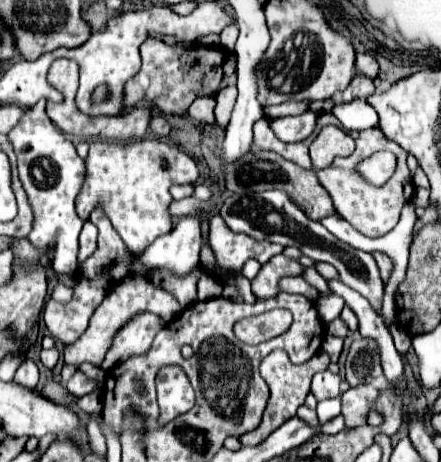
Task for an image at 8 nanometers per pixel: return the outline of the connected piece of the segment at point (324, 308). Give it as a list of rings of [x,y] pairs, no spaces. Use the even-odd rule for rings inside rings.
[[[335,294],[317,300],[317,310],[319,310],[319,316],[321,316],[321,320],[323,320],[325,324],[331,322],[331,320],[335,320],[335,318],[341,314],[343,306],[345,306],[345,304],[343,304],[343,298],[339,298],[339,296],[335,296]]]

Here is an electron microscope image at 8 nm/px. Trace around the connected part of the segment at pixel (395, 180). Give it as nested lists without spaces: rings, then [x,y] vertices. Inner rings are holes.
[[[369,128],[369,130],[361,130],[361,132],[349,132],[349,136],[353,136],[353,140],[357,144],[353,156],[337,158],[337,166],[331,166],[331,170],[317,172],[317,178],[319,178],[321,186],[331,194],[335,210],[339,212],[341,218],[345,218],[363,236],[379,238],[379,236],[385,236],[389,230],[395,228],[395,224],[399,222],[401,208],[413,198],[413,192],[415,192],[411,172],[407,168],[407,152],[399,144],[387,140],[385,134],[379,128]],[[377,150],[391,150],[397,156],[395,172],[383,186],[371,186],[355,170],[355,166],[361,160],[375,154]]]

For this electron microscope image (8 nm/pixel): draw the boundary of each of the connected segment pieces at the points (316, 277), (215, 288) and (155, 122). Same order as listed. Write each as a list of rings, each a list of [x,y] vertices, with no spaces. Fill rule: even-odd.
[[[306,267],[303,275],[303,279],[312,287],[317,289],[321,293],[330,293],[327,281],[312,267]]]
[[[203,276],[203,280],[199,280],[199,300],[219,298],[221,292],[223,292],[223,284],[215,276]]]
[[[151,118],[149,126],[151,126],[151,132],[155,136],[159,136],[159,138],[169,136],[169,132],[171,132],[171,126],[169,126],[169,122],[165,118]]]

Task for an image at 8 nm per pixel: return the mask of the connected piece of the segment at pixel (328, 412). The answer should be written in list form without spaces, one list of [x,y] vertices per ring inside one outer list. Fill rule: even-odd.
[[[333,398],[333,400],[323,400],[317,404],[317,418],[321,424],[333,420],[335,416],[341,414],[341,400]]]

